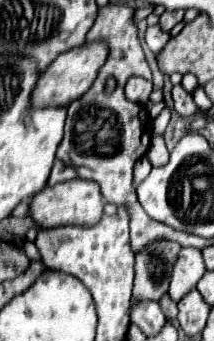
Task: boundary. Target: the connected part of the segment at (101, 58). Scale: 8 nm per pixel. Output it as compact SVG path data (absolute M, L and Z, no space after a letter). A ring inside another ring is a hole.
M85 43L71 51L59 55L45 71L41 71L35 89L31 91L31 107L47 109L47 107L67 107L75 99L79 99L95 81L99 67L107 59L107 45L105 43Z

